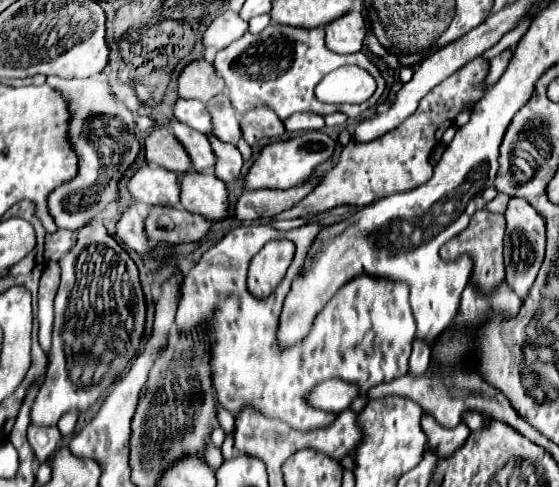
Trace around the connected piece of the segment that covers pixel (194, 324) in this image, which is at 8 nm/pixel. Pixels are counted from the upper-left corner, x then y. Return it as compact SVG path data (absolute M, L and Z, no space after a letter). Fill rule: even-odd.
M267 224L239 226L211 246L191 268L185 270L179 288L177 332L199 332L205 324L215 334L213 346L213 382L219 404L235 414L251 404L271 418L285 420L291 428L309 432L333 424L321 420L321 410L307 404L307 394L329 378L355 382L363 390L405 376L409 366L411 342L415 338L415 320L409 306L409 286L403 282L375 280L357 276L347 282L315 318L309 336L301 346L279 350L277 322L283 300L291 282L305 264L305 254L323 226L305 224L287 232L279 232ZM269 240L291 240L295 244L293 262L269 298L255 298L247 290L247 268L251 258ZM311 350L311 354L307 354ZM315 352L315 354L313 354Z

